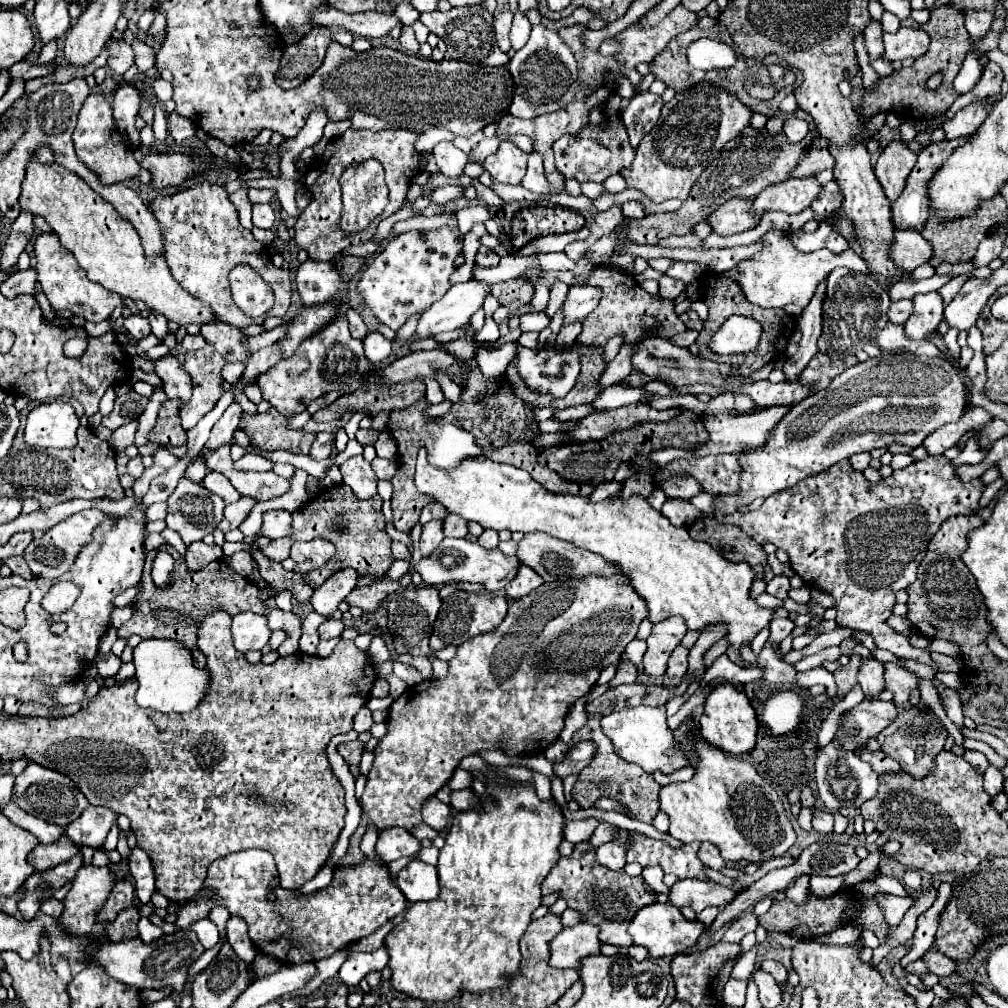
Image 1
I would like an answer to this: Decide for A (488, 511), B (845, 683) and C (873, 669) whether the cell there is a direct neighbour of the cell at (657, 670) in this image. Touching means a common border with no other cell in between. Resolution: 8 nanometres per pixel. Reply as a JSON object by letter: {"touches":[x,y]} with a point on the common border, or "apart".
{"A":{"touches":[674,615]},"B":"apart","C":"apart"}

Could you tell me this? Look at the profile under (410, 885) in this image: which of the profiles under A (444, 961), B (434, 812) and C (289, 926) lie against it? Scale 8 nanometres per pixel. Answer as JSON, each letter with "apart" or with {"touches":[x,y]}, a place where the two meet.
{"A":{"touches":[438,890]},"B":"apart","C":{"touches":[401,891]}}

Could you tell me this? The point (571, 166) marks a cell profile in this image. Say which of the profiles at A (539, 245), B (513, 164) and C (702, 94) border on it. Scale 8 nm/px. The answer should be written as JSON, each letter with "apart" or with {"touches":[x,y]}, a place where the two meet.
{"A":"apart","B":"apart","C":{"touches":[631,162]}}

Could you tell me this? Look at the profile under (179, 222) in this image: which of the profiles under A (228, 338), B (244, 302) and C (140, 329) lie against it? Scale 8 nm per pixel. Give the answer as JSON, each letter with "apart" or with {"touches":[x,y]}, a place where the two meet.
{"A":{"touches":[229,322]},"B":{"touches":[261,279]},"C":"apart"}

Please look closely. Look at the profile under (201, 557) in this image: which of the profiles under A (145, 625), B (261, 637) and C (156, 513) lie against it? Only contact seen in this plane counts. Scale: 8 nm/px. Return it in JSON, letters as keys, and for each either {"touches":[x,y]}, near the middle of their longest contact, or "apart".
{"A":{"touches":[202,567]},"B":"apart","C":"apart"}

